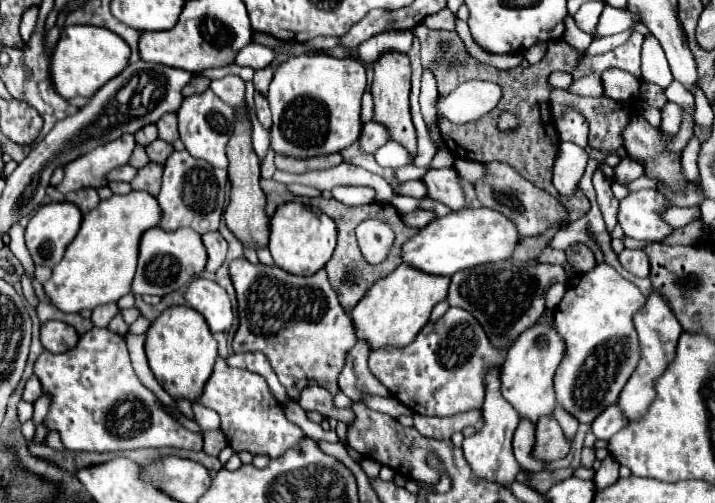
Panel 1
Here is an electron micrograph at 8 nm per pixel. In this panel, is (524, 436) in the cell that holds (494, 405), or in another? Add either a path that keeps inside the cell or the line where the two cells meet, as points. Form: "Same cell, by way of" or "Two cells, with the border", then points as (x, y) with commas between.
Two cells, with the border (522, 420), (519, 423), (517, 430), (515, 431), (512, 442), (515, 459), (517, 459), (519, 465), (522, 468)

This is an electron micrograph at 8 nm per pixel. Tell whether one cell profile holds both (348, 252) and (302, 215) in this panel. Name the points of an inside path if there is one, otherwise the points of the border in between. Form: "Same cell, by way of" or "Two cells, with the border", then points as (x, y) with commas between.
Two cells, with the border (297, 199), (305, 205), (320, 209), (335, 222), (338, 242), (336, 242), (333, 256), (329, 259), (324, 269)

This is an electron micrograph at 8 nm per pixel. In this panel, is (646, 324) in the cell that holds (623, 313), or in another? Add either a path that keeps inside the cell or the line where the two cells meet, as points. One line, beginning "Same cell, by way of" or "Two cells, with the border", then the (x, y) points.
Two cells, with the border (619, 399), (623, 387), (634, 375), (637, 365), (641, 360), (641, 346), (635, 324), (633, 323), (633, 317), (645, 306), (647, 297)

